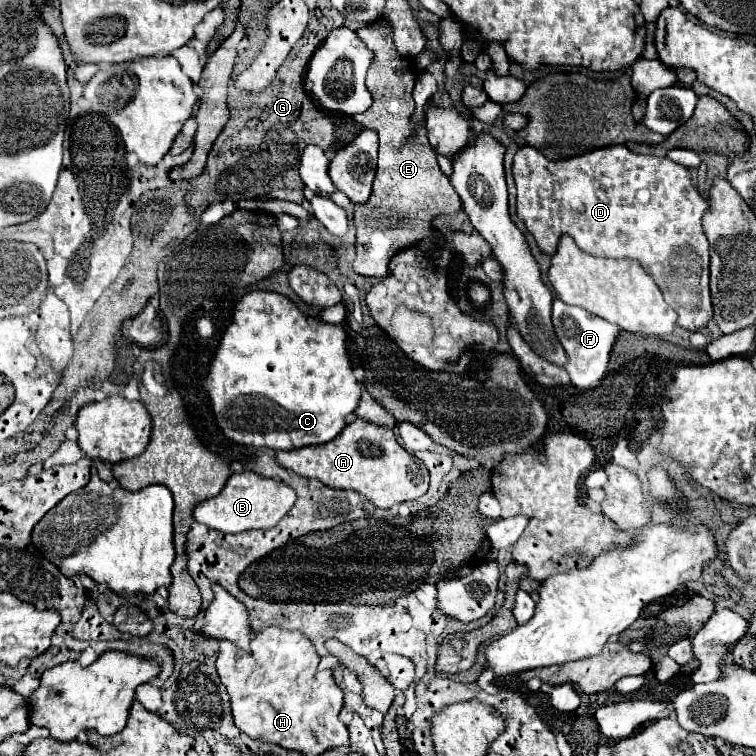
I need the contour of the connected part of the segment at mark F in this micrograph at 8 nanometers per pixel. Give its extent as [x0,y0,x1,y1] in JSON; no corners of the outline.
[552,299,620,389]

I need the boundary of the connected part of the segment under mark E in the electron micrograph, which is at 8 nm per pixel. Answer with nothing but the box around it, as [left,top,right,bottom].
[354,19,462,279]

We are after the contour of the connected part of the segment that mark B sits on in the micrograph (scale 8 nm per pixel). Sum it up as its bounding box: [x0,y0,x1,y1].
[194,471,296,533]

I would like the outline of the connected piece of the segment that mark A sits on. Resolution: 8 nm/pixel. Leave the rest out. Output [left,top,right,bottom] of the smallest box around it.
[276,417,430,509]

